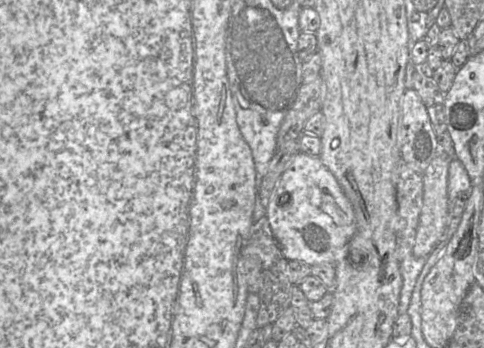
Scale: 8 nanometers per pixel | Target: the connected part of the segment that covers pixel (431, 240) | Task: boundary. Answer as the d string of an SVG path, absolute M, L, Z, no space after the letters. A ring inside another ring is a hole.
M440 147L437 155L423 173L423 202L411 254L416 257L427 256L444 234L448 219L448 169L451 157Z

